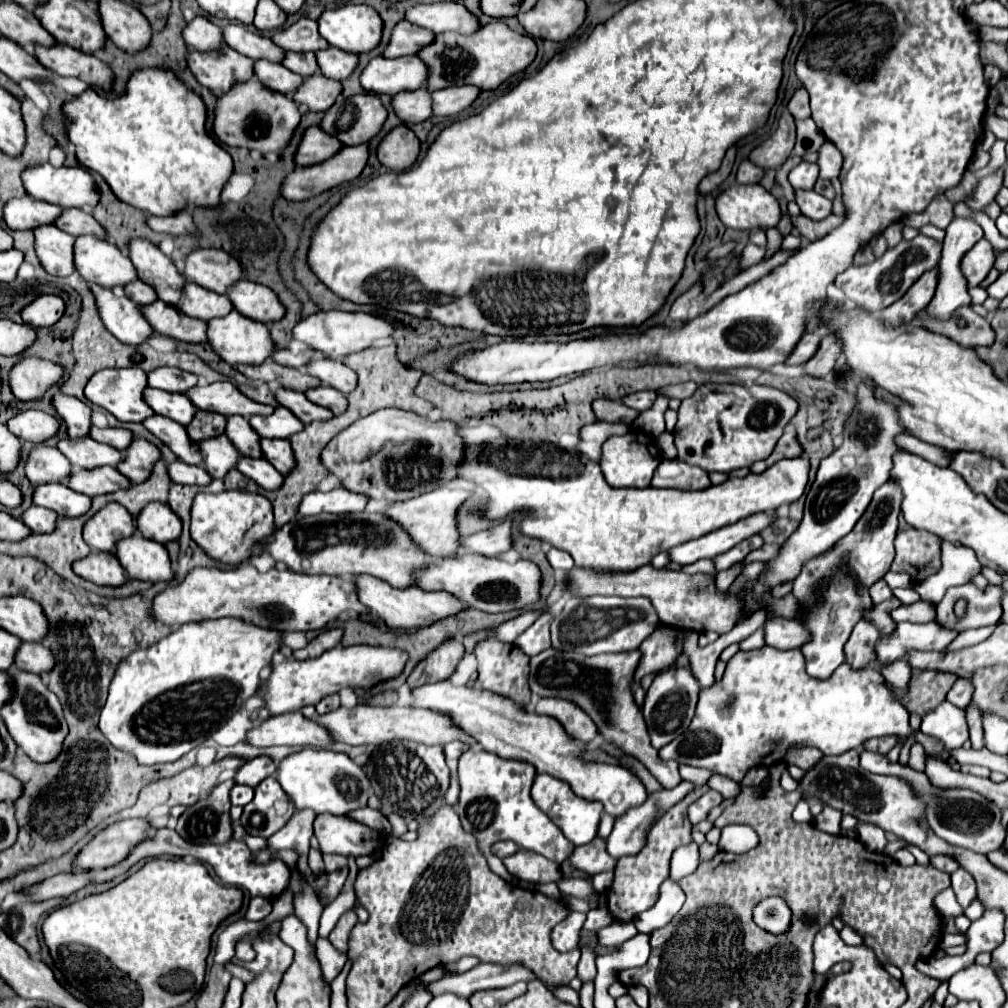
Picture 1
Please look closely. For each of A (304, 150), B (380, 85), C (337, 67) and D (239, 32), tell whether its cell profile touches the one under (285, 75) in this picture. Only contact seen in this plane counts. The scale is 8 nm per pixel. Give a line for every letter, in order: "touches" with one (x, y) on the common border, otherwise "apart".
A: apart
B: apart
C: apart
D: touches (267, 59)

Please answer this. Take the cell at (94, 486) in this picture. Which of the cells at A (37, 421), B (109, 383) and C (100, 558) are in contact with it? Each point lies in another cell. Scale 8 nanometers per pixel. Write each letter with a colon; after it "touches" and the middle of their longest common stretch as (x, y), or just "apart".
A: apart
B: apart
C: apart

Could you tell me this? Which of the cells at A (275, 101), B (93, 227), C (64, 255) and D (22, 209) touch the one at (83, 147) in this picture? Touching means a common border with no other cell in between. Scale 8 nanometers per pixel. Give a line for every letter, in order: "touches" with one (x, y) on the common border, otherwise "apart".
A: touches (217, 140)
B: apart
C: apart
D: apart

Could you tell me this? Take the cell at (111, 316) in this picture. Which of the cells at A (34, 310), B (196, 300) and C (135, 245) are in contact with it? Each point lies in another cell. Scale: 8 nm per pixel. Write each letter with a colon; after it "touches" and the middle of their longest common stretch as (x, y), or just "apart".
A: apart
B: apart
C: apart

